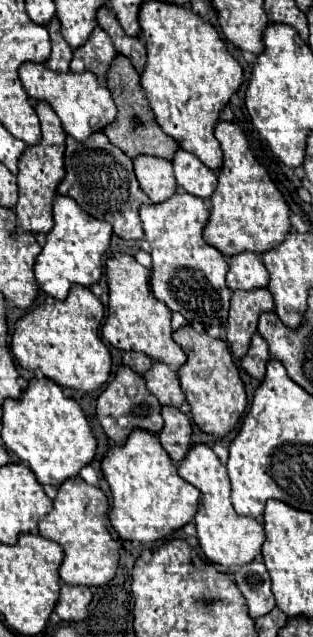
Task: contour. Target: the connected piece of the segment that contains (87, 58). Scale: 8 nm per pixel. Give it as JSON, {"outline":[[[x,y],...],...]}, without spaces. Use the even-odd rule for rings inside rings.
{"outline":[[[94,28],[84,46],[74,50],[74,58],[70,62],[72,72],[94,72],[100,80],[106,80],[108,66],[116,50],[112,46],[110,36],[102,28]]]}

